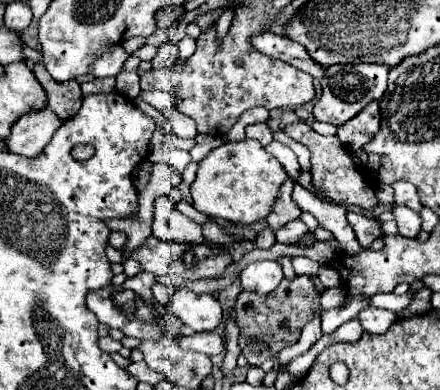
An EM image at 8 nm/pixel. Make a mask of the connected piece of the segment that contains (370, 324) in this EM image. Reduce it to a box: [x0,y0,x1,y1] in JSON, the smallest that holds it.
[359,306,397,334]

